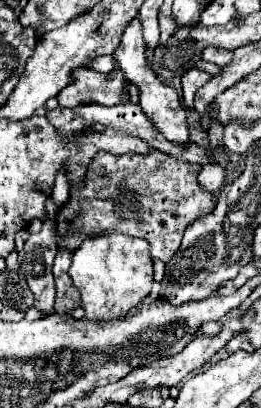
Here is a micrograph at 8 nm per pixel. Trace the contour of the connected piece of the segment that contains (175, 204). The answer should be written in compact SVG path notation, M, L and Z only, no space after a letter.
M156 149L146 155L96 153L84 179L70 187L70 197L56 215L58 251L72 253L96 229L112 229L144 237L152 245L152 257L168 263L180 247L184 229L216 207L212 193L202 191L196 183L200 169L200 165L178 161Z

